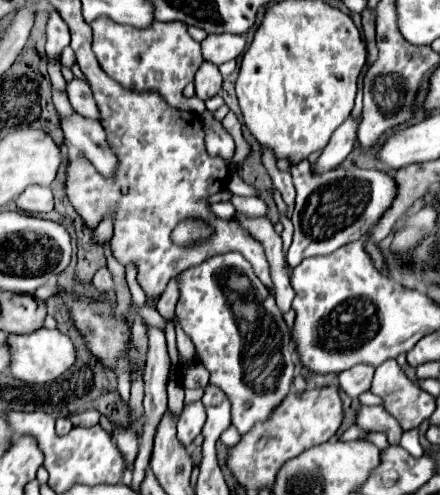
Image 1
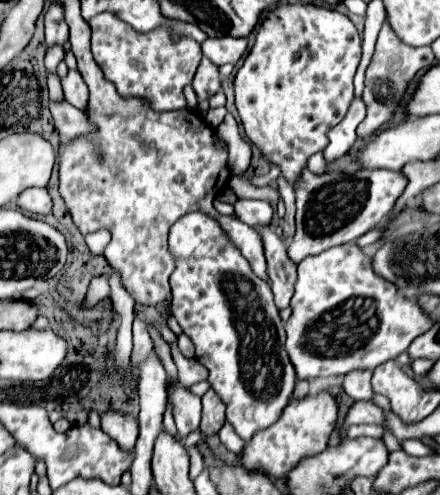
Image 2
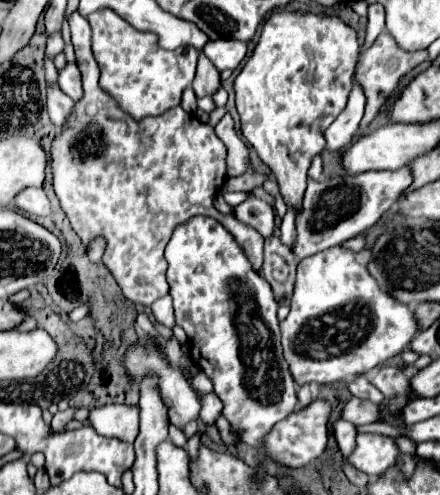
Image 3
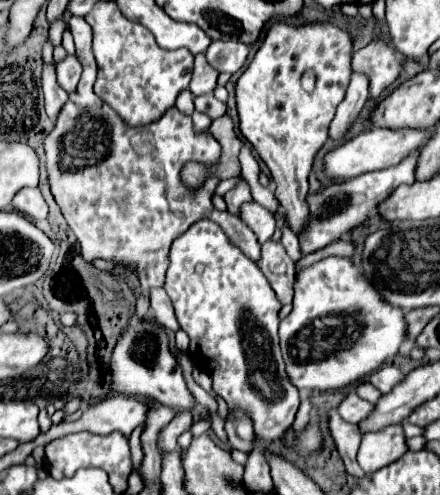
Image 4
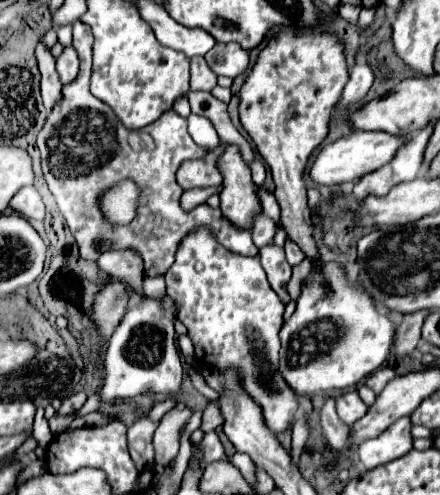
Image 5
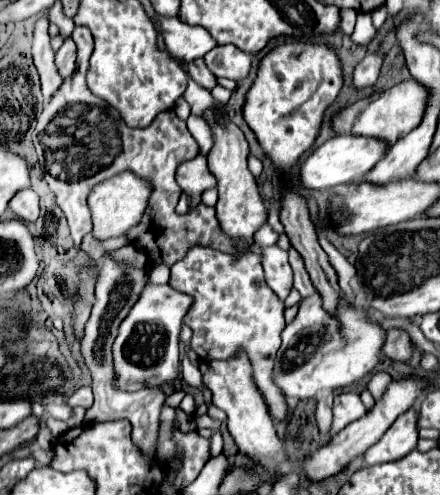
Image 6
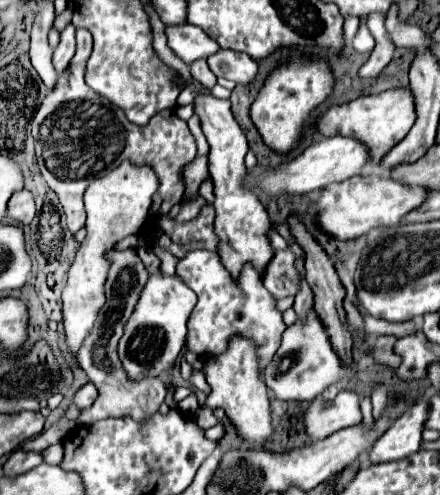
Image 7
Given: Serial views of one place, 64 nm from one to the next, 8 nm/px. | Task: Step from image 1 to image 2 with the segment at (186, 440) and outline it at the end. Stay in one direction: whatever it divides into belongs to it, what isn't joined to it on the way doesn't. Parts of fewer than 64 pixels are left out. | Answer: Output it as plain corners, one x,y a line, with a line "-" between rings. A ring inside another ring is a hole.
172,382
176,390
170,394
170,400
174,402
174,420
178,428
180,440
186,440
186,436
194,430
198,430
202,420
202,404
200,398
190,394
186,388
182,388
178,382

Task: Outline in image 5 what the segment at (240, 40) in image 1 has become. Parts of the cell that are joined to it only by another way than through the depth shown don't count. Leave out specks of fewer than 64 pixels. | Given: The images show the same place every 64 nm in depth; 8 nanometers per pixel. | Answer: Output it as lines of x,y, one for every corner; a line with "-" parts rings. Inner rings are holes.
218,42
218,44
214,44
214,48
204,58
216,74
230,76
230,78
236,78
238,74
242,74
250,62
248,50
244,50
236,42
230,42
230,44

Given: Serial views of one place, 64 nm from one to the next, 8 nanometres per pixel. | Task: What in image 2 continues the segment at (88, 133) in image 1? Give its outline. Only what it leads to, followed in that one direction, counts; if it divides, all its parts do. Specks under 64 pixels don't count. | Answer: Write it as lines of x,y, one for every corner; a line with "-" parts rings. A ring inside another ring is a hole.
50,104
56,130
60,132
62,142
72,142
80,136
86,136
90,132
96,132
96,126
88,120
86,112
78,112
78,108
72,108
72,104

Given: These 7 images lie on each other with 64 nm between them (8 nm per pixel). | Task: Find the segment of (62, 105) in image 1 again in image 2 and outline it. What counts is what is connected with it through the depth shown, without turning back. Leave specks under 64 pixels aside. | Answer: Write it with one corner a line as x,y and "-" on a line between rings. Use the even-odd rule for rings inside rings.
48,74
48,91
51,101
62,102
64,100
64,94
62,91
60,77
57,74

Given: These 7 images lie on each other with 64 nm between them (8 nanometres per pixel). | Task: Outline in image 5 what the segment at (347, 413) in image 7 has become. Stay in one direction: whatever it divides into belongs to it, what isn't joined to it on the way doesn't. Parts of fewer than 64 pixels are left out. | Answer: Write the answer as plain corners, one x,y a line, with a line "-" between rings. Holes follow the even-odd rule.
352,390
336,398
336,410
344,424
354,424
368,412
368,406
362,402
358,392

